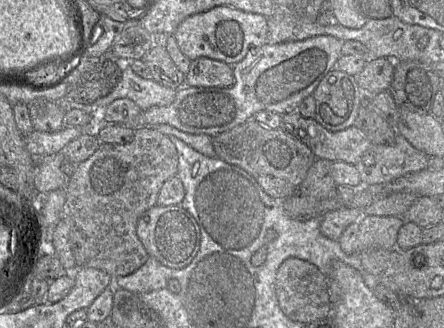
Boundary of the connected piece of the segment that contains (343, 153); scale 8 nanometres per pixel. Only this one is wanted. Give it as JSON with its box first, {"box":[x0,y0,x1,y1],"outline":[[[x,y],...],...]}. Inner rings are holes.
{"box":[282,111,371,165],"outline":[[[297,111],[282,116],[282,127],[304,141],[316,159],[356,165],[371,147],[368,139],[354,126],[330,132],[314,118],[304,118]]]}

